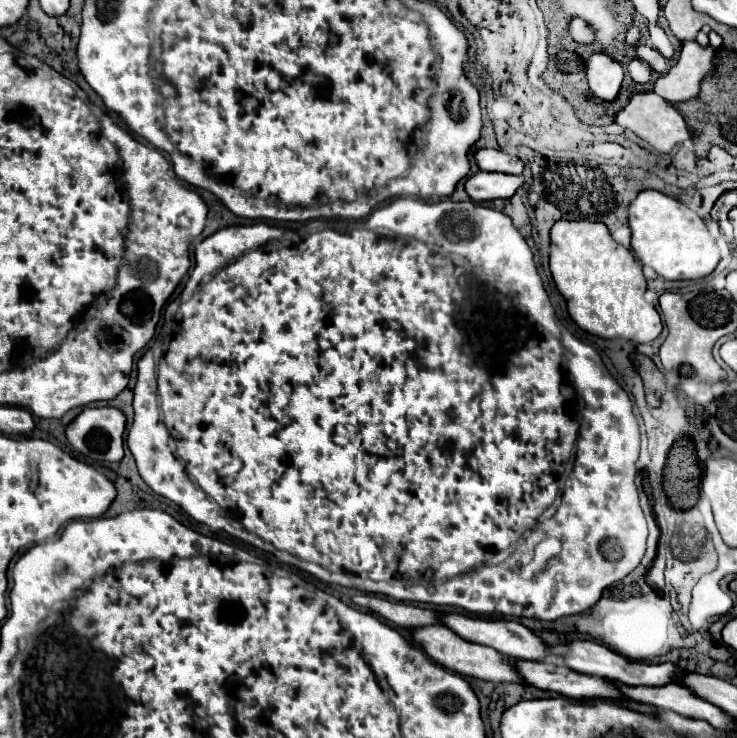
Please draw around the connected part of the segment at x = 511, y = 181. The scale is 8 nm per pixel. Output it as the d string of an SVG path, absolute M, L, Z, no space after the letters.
M478 171L466 181L466 193L472 201L492 201L492 199L508 199L512 197L522 185L522 179L516 175L504 173L486 173Z

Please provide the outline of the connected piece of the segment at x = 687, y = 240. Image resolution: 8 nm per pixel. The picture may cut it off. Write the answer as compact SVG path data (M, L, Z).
M642 191L630 203L630 229L632 249L638 259L664 279L700 279L710 275L720 261L720 253L704 221L684 203L660 191Z

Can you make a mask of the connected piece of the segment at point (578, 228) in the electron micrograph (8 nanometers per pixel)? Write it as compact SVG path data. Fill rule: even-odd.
M556 221L552 227L550 271L554 283L568 303L572 321L602 339L628 339L650 343L662 333L658 311L644 299L646 279L642 267L620 243L616 243L604 223Z

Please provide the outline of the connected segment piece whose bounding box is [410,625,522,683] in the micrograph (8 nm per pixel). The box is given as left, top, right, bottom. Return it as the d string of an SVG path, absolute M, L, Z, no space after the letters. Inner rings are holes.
M444 625L416 627L416 629L410 629L410 633L412 633L412 639L422 645L422 649L426 651L428 657L432 657L436 663L440 663L442 667L446 667L450 671L456 671L466 677L492 681L492 683L522 683L522 679L518 677L510 659L504 659L500 653L496 653L494 649L488 649L484 645L472 645L472 643L464 641L462 637L458 637Z

